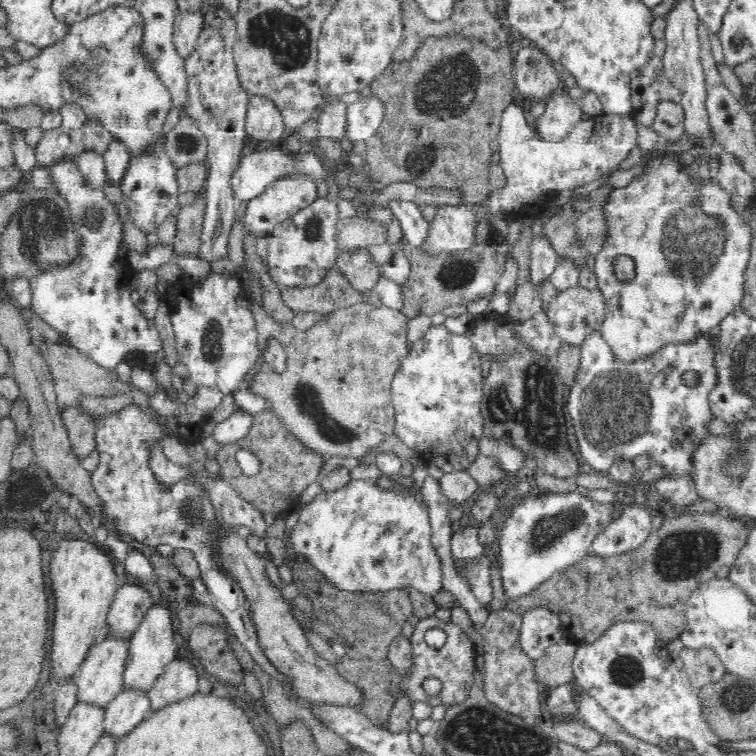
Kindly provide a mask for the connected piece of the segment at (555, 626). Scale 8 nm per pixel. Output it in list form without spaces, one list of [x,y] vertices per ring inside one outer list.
[[[544,606],[531,607],[522,617],[518,642],[524,653],[539,658],[545,648],[564,637],[565,621],[559,614]]]

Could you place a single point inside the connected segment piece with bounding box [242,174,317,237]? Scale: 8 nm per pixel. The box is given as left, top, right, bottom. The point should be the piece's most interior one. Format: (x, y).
(281, 198)

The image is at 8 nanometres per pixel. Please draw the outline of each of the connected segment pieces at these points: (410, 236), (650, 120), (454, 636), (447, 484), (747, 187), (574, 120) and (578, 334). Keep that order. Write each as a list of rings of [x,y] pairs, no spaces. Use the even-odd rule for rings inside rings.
[[[392,199],[389,204],[393,216],[396,216],[400,222],[402,236],[406,236],[405,240],[418,248],[425,246],[431,224],[424,220],[422,212],[418,214],[420,218],[416,218],[412,214],[412,208],[406,208],[410,202],[404,202],[404,200]]]
[[[654,56],[648,60],[642,67],[630,72],[630,90],[631,90],[631,116],[642,126],[652,127],[656,120],[656,108],[661,102],[674,101],[680,103],[682,91],[666,76],[664,71],[663,59]]]
[[[430,616],[424,619],[419,619],[414,628],[414,633],[410,638],[410,648],[412,651],[412,659],[409,660],[409,665],[403,670],[403,673],[397,674],[397,696],[405,698],[403,703],[409,702],[428,702],[428,704],[451,704],[456,706],[463,703],[470,694],[474,684],[474,670],[476,670],[476,661],[474,657],[474,644],[470,641],[468,634],[458,625],[452,622],[444,622],[436,616]],[[430,628],[440,628],[446,632],[446,643],[442,648],[431,648],[424,641],[424,634]],[[433,677],[443,682],[437,697],[428,697],[425,693],[422,683],[425,679]]]
[[[452,472],[440,478],[440,490],[453,506],[468,505],[480,490],[478,482],[468,472]]]
[[[733,149],[720,152],[720,166],[713,177],[729,195],[752,198],[754,196],[753,177],[746,172]]]
[[[565,90],[555,92],[545,102],[544,114],[536,118],[536,132],[540,139],[556,143],[581,122],[582,112]]]
[[[580,286],[558,291],[547,308],[547,317],[554,327],[554,332],[563,342],[581,346],[582,341],[590,332],[598,331],[604,320],[604,299],[598,288],[594,290],[584,289]]]

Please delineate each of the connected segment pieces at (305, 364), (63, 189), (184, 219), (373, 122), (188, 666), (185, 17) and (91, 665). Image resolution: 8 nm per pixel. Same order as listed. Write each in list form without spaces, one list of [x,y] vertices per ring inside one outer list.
[[[364,300],[356,305],[336,309],[336,312],[328,313],[326,318],[316,322],[310,329],[306,331],[296,330],[295,335],[289,343],[286,344],[285,352],[287,353],[287,362],[285,363],[284,372],[263,373],[258,371],[254,376],[250,377],[247,386],[250,391],[262,398],[268,400],[269,408],[274,410],[277,416],[282,420],[288,434],[294,439],[298,439],[304,447],[320,454],[332,454],[334,457],[361,459],[366,452],[370,451],[373,446],[380,446],[381,441],[386,440],[388,436],[392,436],[395,424],[395,408],[392,406],[390,388],[391,382],[400,368],[401,362],[408,356],[411,348],[408,347],[408,321],[404,310],[390,308],[382,305],[380,308],[374,308]]]
[[[66,161],[55,162],[48,166],[54,184],[59,188],[59,194],[64,197],[72,208],[73,229],[81,236],[81,253],[78,258],[69,262],[66,266],[52,268],[44,274],[38,274],[28,279],[31,292],[31,312],[34,312],[40,320],[52,327],[52,330],[70,344],[80,354],[86,355],[92,362],[100,365],[106,371],[116,371],[116,366],[122,359],[133,352],[158,352],[162,348],[158,331],[154,323],[147,319],[146,312],[142,312],[130,296],[128,288],[134,271],[126,259],[118,253],[118,246],[123,239],[122,222],[119,211],[110,203],[102,189],[88,189],[84,185],[82,174],[78,173],[75,163]]]
[[[201,192],[193,204],[180,206],[177,209],[176,236],[170,243],[176,258],[182,258],[186,255],[194,257],[198,253],[199,235],[202,232],[204,212],[205,202]]]
[[[373,94],[347,105],[347,128],[343,140],[349,140],[352,143],[367,142],[371,137],[379,135],[384,116],[385,105]]]
[[[176,655],[156,679],[154,686],[146,692],[150,701],[150,712],[191,697],[197,692],[198,678],[198,671],[192,663]]]
[[[202,10],[177,12],[173,23],[172,43],[183,60],[195,50],[196,40],[203,27]]]
[[[108,636],[96,640],[88,651],[87,658],[70,679],[76,684],[76,703],[106,708],[123,691],[121,676],[124,672],[124,658],[128,654],[128,644],[129,641],[108,639]]]

